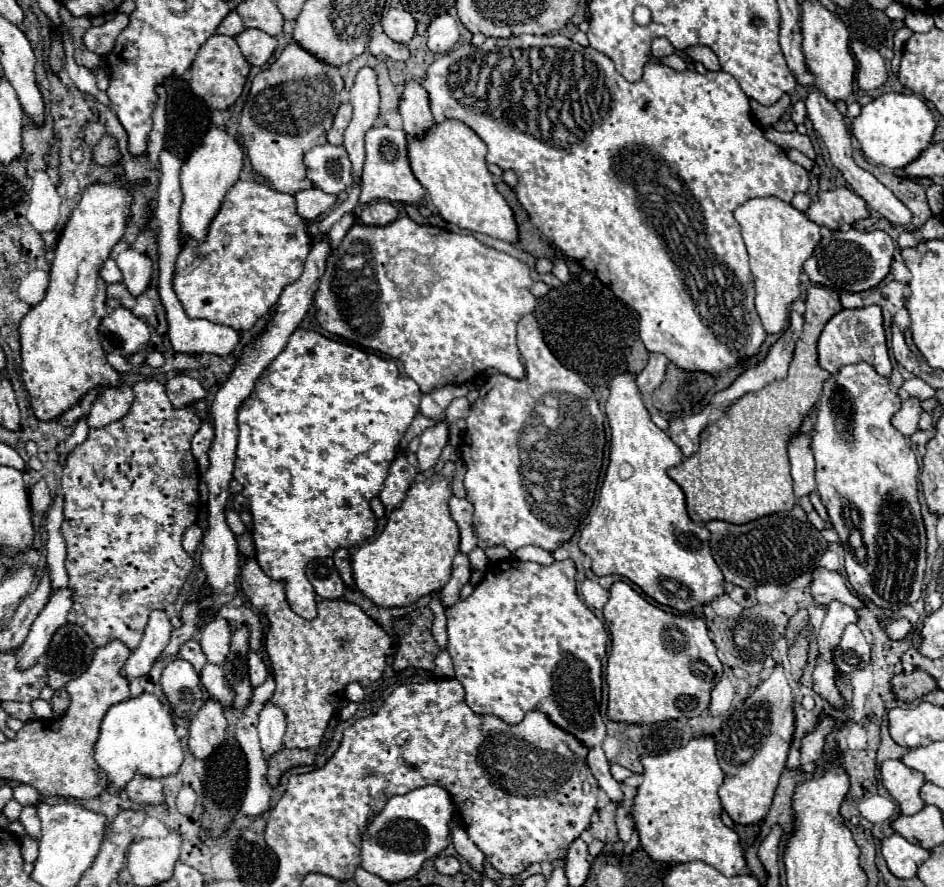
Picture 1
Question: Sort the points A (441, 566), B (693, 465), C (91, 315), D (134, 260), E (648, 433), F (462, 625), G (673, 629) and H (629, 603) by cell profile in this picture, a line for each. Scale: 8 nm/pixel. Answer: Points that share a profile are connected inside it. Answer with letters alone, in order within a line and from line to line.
A
B
C
D
E
F
G H

